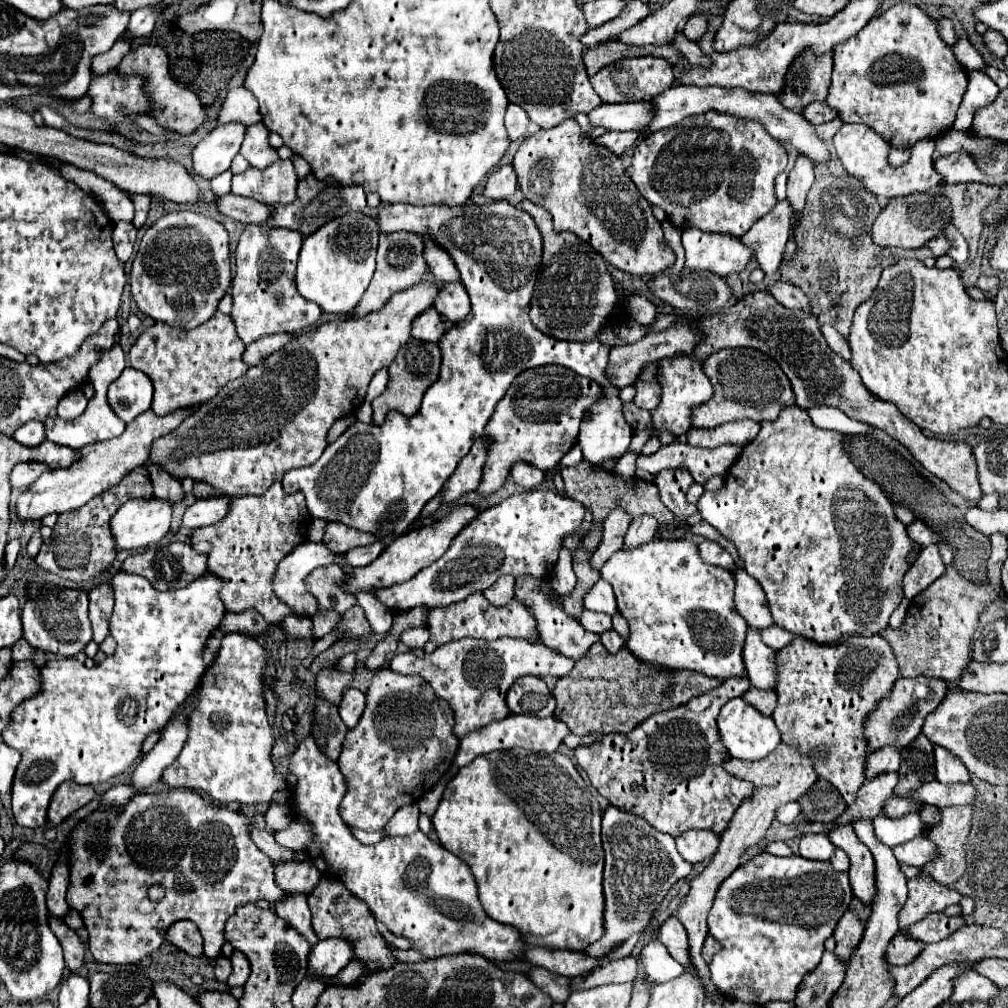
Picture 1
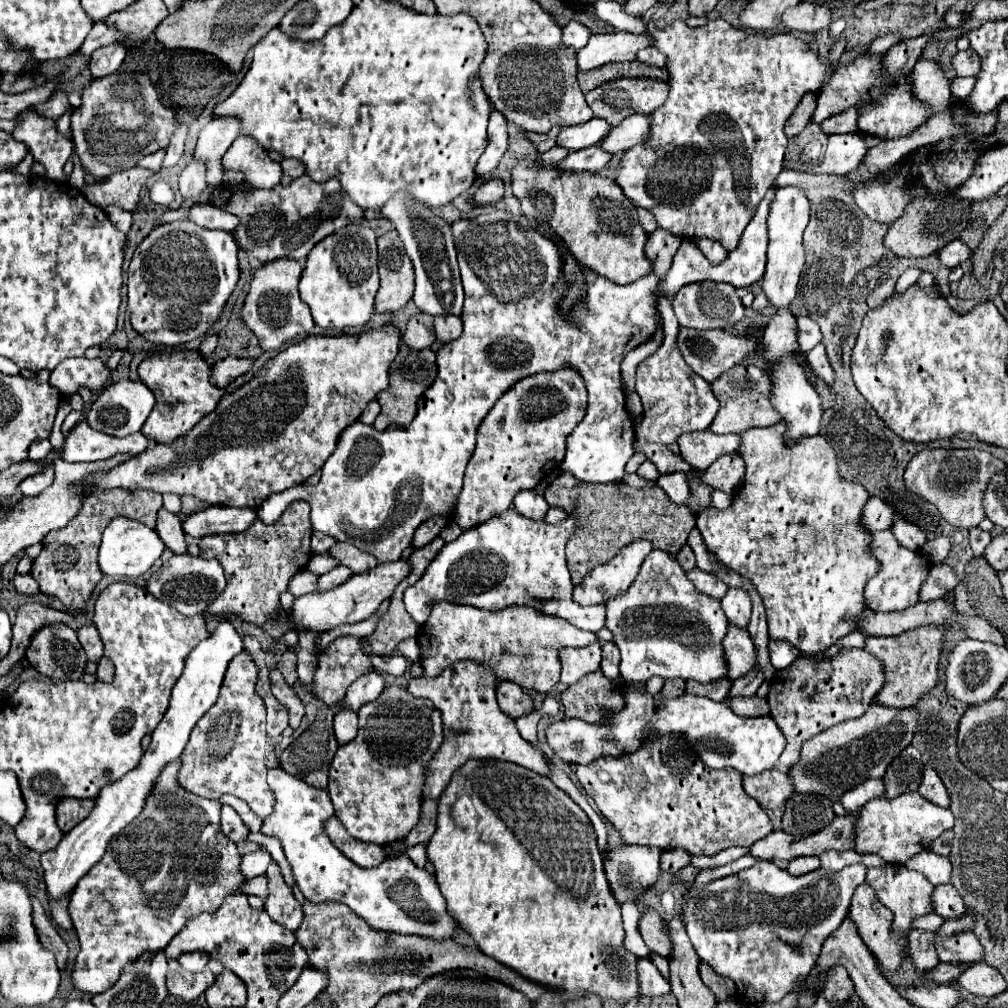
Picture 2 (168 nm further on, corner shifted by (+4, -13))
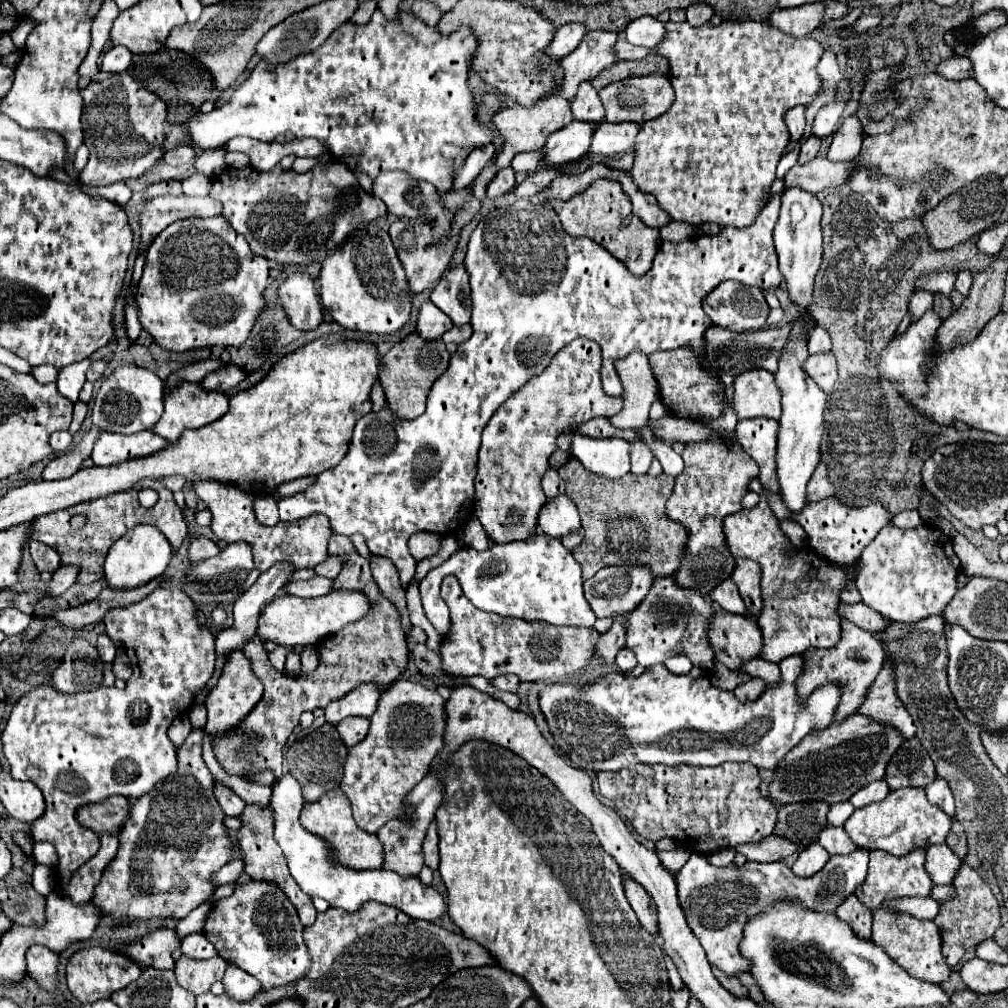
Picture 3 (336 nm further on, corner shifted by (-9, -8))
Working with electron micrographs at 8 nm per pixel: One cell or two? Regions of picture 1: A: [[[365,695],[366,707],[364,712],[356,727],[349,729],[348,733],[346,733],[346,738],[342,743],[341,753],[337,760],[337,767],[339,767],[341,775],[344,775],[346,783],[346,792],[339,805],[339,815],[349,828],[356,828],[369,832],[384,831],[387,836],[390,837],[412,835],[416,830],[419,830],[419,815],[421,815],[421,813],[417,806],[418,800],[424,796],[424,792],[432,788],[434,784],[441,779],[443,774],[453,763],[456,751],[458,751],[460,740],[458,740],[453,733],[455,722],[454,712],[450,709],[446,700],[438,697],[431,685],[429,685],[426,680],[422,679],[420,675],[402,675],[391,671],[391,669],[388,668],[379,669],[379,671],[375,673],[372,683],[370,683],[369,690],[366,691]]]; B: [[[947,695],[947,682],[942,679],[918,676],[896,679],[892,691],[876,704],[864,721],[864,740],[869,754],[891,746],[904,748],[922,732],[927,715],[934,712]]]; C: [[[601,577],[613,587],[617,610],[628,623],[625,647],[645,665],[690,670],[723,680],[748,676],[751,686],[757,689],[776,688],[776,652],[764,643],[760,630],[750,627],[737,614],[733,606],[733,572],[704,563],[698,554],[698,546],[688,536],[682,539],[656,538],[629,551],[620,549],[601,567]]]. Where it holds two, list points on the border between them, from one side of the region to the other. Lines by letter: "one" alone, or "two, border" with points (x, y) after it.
A: two, border (416, 803), (403, 805), (387, 821), (383, 830)
B: one
C: two, border (748, 625), (741, 648), (741, 656), (747, 675)

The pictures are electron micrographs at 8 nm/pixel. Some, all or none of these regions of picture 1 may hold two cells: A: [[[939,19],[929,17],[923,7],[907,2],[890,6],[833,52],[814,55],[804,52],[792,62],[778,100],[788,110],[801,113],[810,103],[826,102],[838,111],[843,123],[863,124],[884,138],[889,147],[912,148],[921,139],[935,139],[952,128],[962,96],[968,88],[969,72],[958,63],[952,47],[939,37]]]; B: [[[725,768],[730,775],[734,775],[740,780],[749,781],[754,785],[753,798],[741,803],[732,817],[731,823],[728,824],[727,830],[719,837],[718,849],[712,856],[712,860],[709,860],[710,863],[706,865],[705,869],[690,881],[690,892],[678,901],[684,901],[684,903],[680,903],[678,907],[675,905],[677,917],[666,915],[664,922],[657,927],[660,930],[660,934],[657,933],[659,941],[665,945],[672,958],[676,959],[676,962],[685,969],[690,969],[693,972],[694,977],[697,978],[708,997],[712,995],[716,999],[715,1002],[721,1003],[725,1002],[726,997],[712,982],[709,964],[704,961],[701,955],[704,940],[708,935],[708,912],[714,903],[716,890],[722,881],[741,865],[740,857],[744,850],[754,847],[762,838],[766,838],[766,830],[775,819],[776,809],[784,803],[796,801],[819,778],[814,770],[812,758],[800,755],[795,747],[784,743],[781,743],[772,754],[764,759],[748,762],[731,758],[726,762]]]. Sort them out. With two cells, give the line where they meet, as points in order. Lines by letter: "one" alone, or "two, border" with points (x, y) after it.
A: two, border (833, 52), (830, 83), (825, 101)
B: two, border (677, 917), (687, 934), (687, 955), (690, 968)

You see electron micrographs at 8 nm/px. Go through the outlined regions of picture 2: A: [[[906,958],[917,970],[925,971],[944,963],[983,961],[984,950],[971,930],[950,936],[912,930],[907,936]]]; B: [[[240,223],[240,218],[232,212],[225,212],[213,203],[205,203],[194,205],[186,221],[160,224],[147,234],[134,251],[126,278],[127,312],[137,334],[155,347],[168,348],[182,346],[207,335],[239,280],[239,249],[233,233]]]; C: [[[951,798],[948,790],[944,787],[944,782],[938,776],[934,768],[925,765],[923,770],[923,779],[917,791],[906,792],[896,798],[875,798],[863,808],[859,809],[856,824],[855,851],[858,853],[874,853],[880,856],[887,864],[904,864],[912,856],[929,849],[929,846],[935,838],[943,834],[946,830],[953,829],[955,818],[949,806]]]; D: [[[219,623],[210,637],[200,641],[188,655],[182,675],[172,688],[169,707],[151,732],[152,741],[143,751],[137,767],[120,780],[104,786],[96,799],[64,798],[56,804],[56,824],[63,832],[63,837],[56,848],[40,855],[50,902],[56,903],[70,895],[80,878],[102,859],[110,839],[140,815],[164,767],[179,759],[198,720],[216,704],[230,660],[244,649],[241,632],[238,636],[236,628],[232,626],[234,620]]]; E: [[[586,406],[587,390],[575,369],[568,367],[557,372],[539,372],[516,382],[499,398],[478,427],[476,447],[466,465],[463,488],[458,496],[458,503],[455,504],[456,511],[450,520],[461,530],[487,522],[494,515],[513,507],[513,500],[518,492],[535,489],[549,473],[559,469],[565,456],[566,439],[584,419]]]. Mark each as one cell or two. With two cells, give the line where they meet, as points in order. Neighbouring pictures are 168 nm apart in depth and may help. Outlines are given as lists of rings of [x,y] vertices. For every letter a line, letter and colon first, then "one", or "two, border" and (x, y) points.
A: two, border (936, 934), (932, 942), (939, 961)
B: two, border (189, 219), (198, 225), (211, 229), (221, 229), (232, 234)
C: two, border (916, 791), (925, 799), (937, 805), (948, 807)
D: two, border (95, 799), (87, 815), (63, 833)
E: one

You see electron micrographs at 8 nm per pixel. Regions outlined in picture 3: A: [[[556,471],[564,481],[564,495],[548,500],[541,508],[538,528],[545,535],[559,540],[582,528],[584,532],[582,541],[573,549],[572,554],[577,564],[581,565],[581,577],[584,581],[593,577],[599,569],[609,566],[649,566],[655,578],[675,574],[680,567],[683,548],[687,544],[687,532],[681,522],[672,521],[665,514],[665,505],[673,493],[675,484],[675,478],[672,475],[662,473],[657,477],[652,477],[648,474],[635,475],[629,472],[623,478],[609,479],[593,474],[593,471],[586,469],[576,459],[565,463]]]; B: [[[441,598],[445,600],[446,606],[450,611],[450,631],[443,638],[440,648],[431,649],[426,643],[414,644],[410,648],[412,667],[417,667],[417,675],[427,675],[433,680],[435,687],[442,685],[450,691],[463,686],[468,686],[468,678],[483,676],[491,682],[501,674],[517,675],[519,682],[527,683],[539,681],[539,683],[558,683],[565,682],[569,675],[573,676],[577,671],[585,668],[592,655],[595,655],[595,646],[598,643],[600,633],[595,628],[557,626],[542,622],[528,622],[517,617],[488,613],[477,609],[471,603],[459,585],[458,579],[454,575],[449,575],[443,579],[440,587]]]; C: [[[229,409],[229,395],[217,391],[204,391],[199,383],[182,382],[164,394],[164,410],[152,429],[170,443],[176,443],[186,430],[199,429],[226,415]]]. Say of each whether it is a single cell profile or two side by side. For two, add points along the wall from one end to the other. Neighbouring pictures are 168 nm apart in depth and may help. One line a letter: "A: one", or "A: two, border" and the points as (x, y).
A: two, border (564, 494), (568, 496), (569, 500), (576, 507), (582, 527)
B: two, border (440, 648), (441, 666), (450, 674), (461, 674), (467, 678)
C: one

